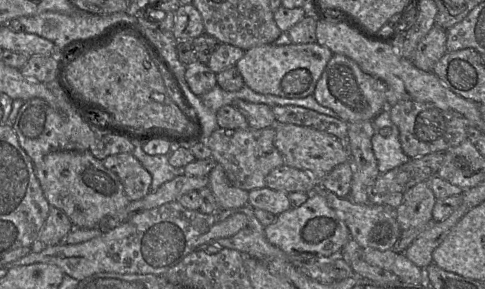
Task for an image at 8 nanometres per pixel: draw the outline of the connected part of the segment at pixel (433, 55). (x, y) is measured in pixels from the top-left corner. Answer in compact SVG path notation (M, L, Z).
M434 25L418 43L412 57L412 62L417 68L432 71L435 63L447 52L446 30Z

